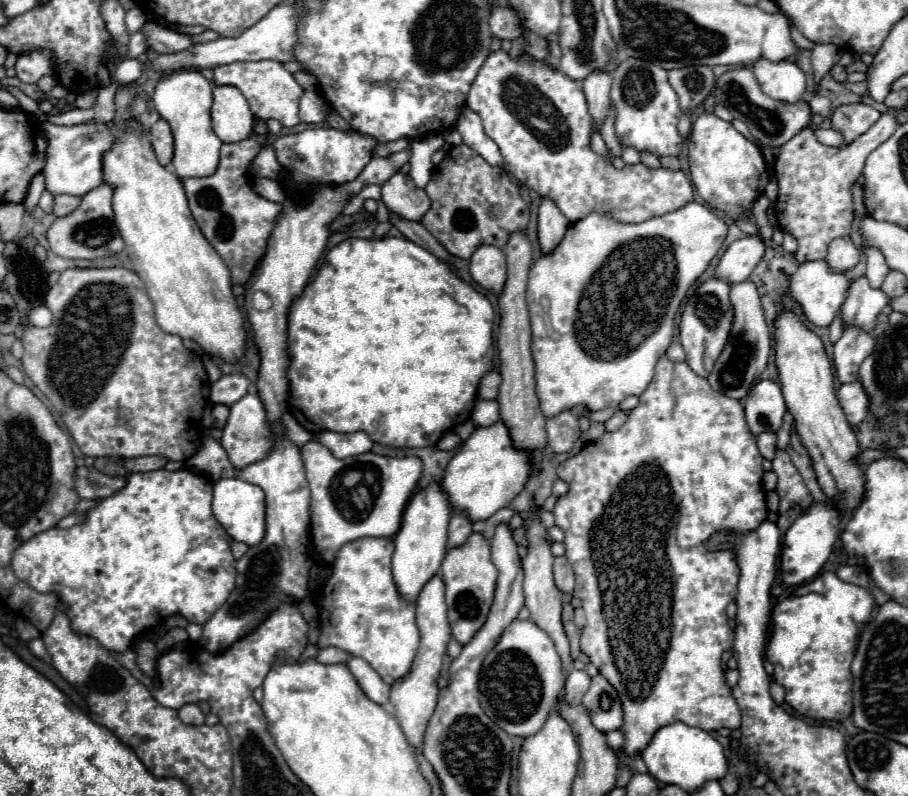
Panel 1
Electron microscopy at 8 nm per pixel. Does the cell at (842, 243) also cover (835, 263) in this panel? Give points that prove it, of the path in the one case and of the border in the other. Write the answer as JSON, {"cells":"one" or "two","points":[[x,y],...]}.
{"cells":"one","points":[[836,253]]}

